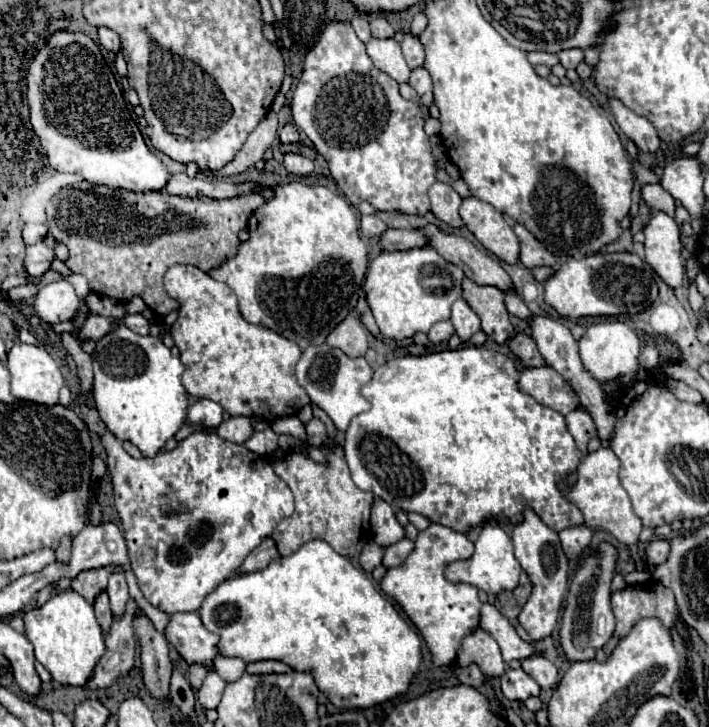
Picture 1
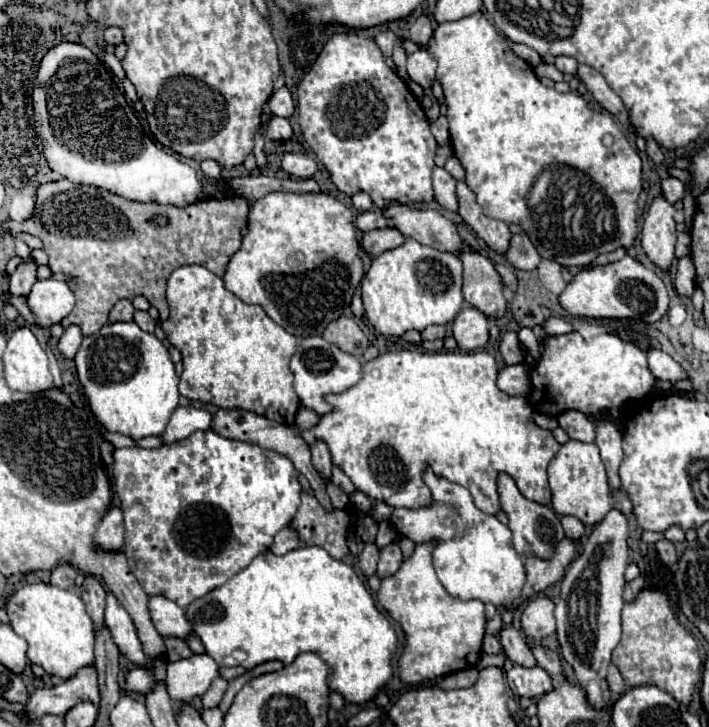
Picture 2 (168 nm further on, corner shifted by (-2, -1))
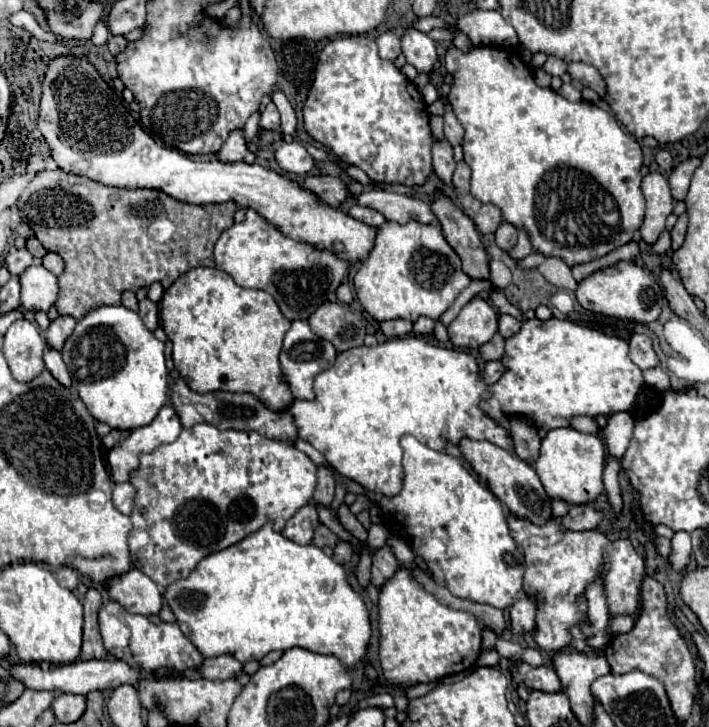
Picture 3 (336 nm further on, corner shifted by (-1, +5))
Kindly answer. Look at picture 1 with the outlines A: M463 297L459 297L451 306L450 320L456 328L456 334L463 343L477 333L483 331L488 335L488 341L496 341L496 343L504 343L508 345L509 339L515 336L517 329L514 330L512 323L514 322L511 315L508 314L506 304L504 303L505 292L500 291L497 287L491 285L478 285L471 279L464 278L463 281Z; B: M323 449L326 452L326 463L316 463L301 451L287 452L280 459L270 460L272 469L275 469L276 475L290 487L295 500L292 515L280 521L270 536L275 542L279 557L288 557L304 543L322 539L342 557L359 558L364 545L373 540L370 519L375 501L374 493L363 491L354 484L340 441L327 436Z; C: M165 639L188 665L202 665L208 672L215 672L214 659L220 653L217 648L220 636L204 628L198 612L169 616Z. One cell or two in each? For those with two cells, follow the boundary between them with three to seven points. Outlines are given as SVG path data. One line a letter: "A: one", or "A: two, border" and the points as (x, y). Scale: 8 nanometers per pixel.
A: two, border (463, 297), (477, 315), (481, 330)
B: one
C: one

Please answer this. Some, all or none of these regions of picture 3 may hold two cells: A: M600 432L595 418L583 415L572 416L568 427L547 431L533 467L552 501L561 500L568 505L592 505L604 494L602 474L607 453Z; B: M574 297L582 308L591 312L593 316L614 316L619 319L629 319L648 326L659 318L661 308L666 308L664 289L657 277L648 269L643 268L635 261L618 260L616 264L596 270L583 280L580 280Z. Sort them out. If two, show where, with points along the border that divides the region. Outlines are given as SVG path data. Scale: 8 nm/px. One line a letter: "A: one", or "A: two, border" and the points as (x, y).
A: two, border (568, 427), (584, 431), (599, 434)
B: one

